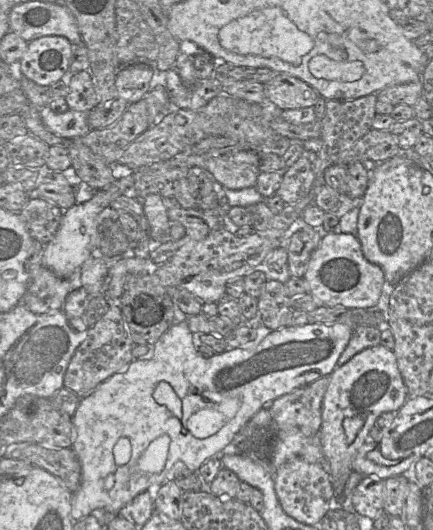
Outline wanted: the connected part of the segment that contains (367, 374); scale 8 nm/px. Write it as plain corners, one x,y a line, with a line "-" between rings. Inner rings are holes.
382,345
364,349
342,366
336,367
329,375
329,384
322,402
322,423
318,439
324,455
324,462
321,465
332,479
335,496
341,496
352,471
352,462
358,450
369,438
378,417
384,412
396,414
408,398
396,356
393,350
-
354,417
362,418
364,424
353,443
347,444
343,421

